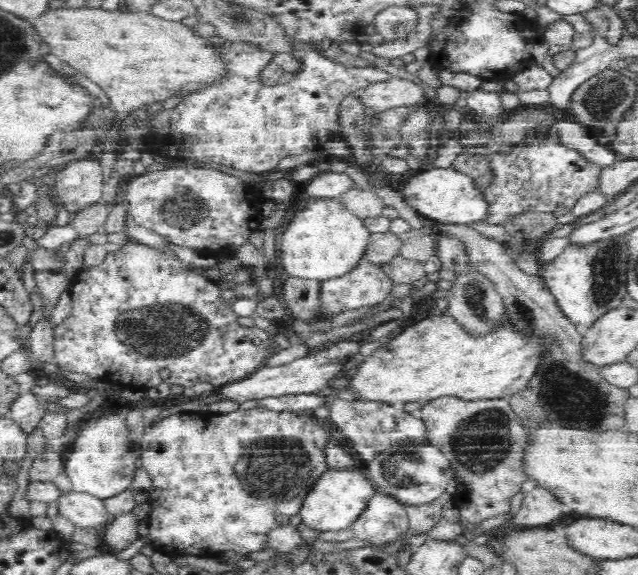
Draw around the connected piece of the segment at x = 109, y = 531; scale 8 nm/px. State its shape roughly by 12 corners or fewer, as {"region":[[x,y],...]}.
{"region":[[137,512],[113,518],[102,532],[113,550],[138,538]]}

